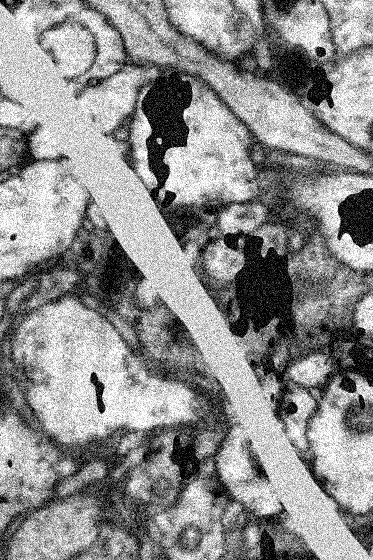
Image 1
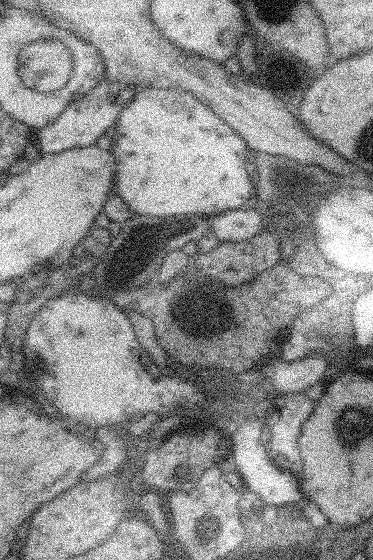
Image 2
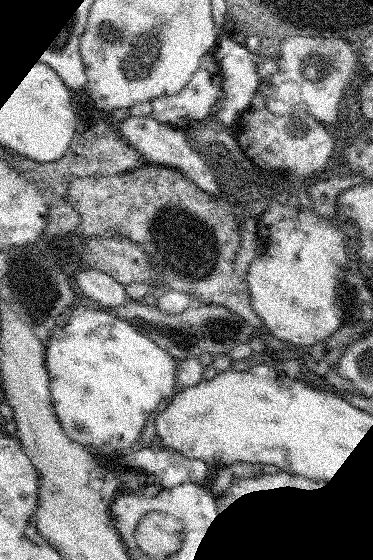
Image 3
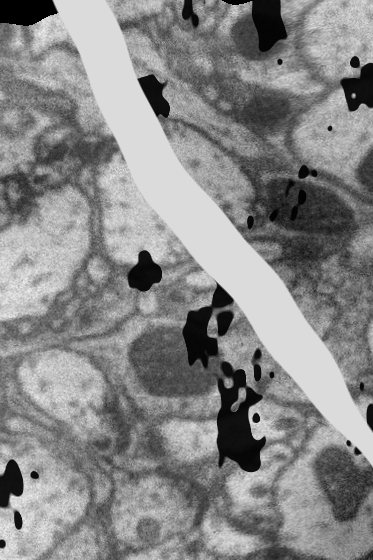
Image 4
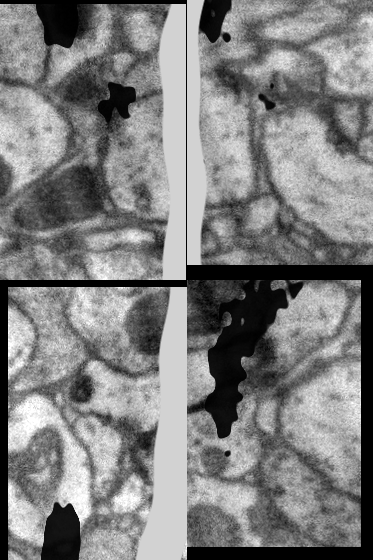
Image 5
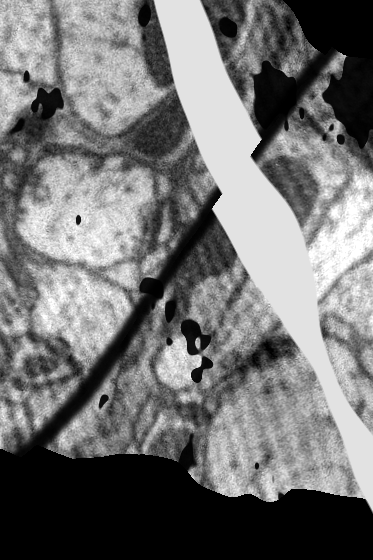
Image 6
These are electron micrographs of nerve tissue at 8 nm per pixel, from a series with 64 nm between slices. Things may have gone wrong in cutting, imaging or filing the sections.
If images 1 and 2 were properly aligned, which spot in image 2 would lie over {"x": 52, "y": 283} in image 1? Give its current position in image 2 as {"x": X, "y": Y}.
{"x": 55, "y": 281}

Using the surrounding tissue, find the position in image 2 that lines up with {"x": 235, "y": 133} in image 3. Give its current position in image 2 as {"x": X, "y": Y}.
{"x": 229, "y": 430}

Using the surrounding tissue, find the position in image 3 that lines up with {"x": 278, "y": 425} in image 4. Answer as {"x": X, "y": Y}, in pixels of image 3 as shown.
{"x": 144, "y": 130}

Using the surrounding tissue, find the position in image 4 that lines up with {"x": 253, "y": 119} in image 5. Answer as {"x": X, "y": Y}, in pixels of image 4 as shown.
{"x": 99, "y": 187}

